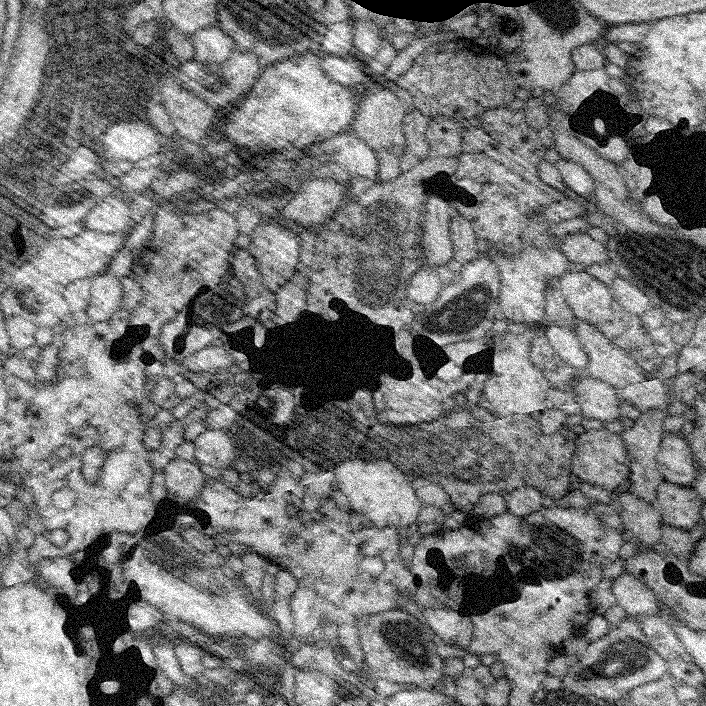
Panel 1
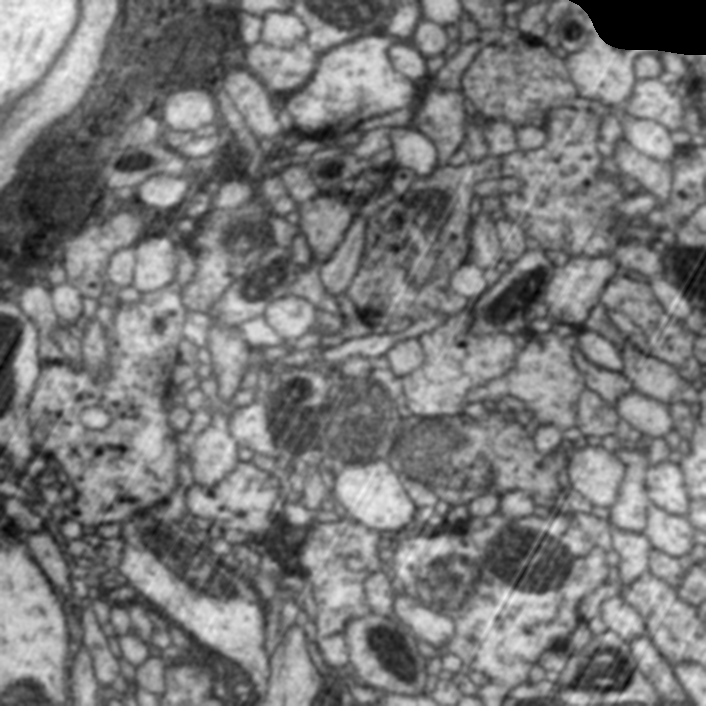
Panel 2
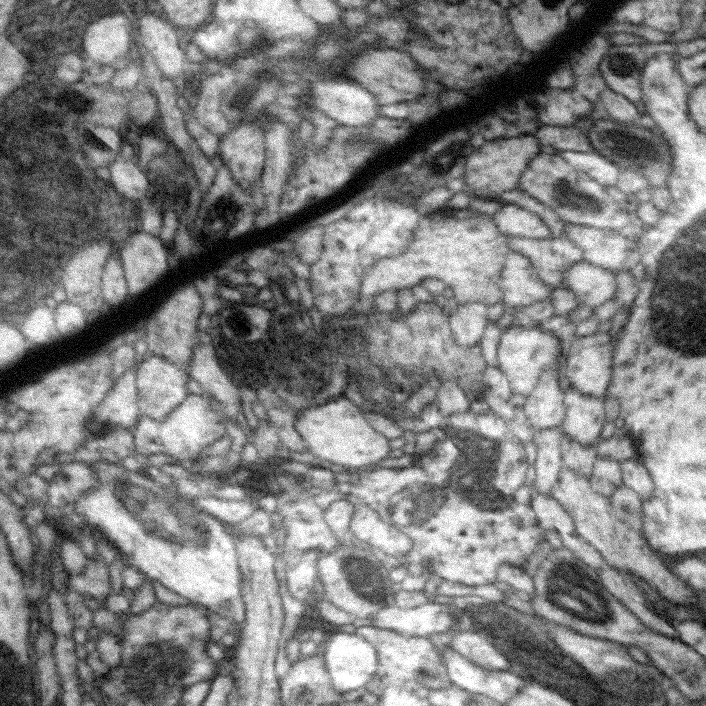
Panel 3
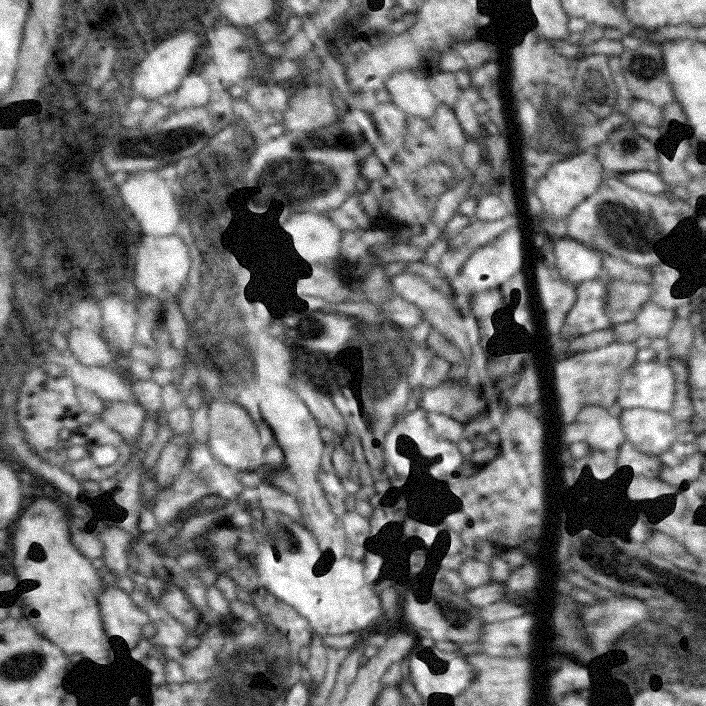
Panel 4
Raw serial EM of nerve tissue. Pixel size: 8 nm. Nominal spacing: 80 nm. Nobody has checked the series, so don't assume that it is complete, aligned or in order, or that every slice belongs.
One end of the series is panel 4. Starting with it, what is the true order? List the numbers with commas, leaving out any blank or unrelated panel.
4, 3, 2, 1

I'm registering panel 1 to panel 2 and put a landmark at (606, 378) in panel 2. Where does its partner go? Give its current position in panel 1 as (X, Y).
(570, 375)

